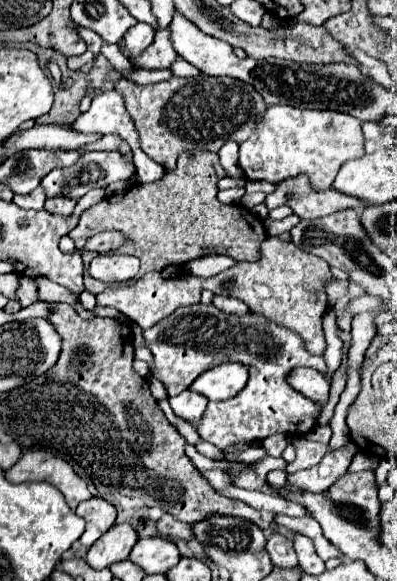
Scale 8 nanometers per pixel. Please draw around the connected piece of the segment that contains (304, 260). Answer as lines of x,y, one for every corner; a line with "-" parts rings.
267,237
261,245
261,259
255,263
235,263
231,269
209,277
199,279
193,275
183,275
175,279
159,279
159,285
167,285
169,293
169,313
179,305
199,303
199,295
208,289
215,295
229,295
241,299
253,313
267,317
269,321
287,327
303,337
305,349
315,355
323,355
325,337
323,337
323,317
329,311
329,299
325,285
331,281
331,271
327,261
301,251
291,241
285,243
279,237

